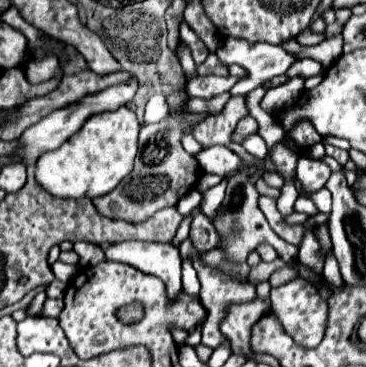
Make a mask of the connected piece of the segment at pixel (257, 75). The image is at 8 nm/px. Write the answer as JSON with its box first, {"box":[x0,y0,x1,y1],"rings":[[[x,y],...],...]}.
{"box":[216,37,296,95],"rings":[[[222,37],[216,55],[226,65],[238,63],[246,71],[250,71],[246,79],[238,81],[230,89],[232,95],[246,95],[248,91],[264,85],[266,81],[284,75],[286,69],[296,61],[296,57],[286,53],[280,45],[248,43],[240,37]]]}

